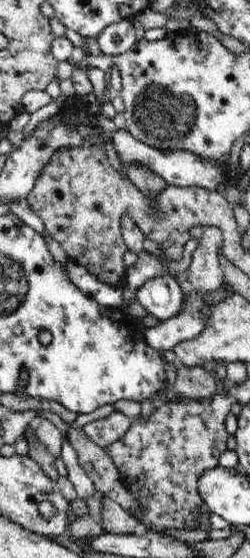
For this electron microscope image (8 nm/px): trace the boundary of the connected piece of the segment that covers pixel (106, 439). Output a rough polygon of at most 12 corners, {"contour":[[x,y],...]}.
{"contour":[[119,412],[85,424],[87,439],[103,450],[124,438],[133,418]]}

